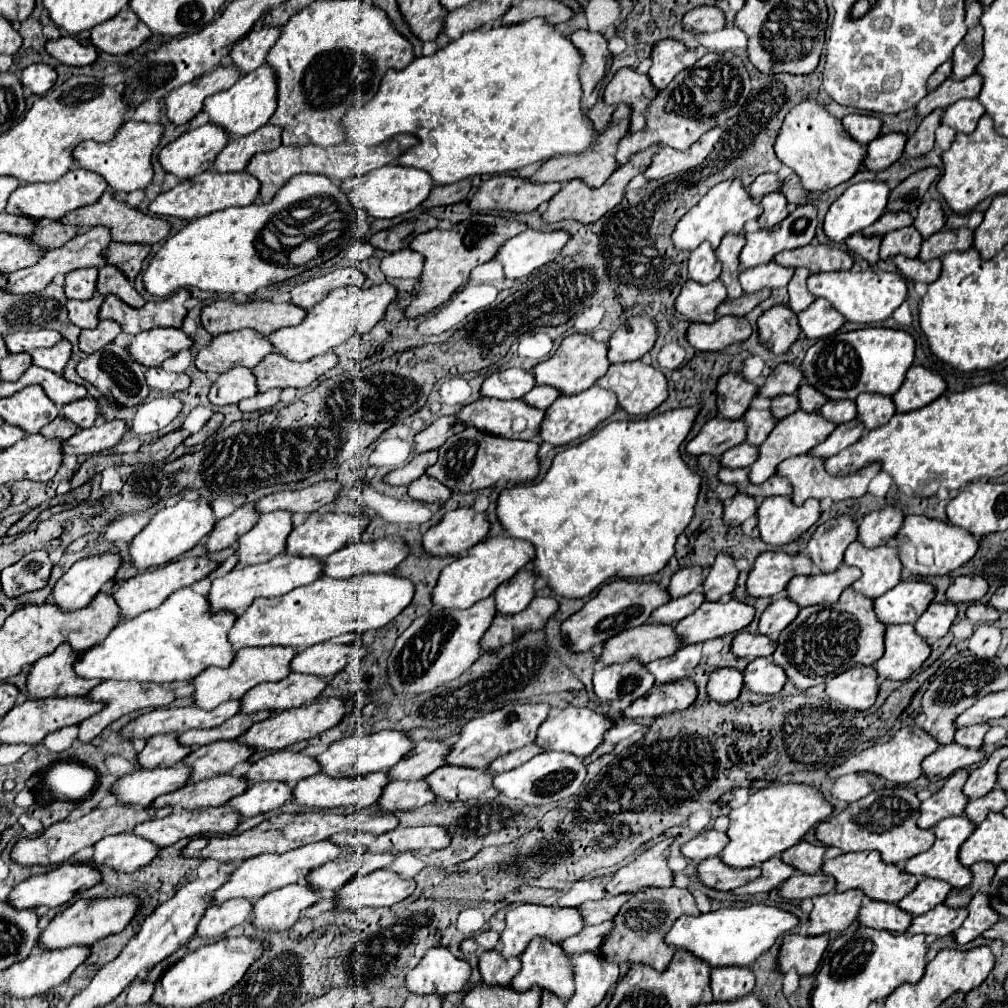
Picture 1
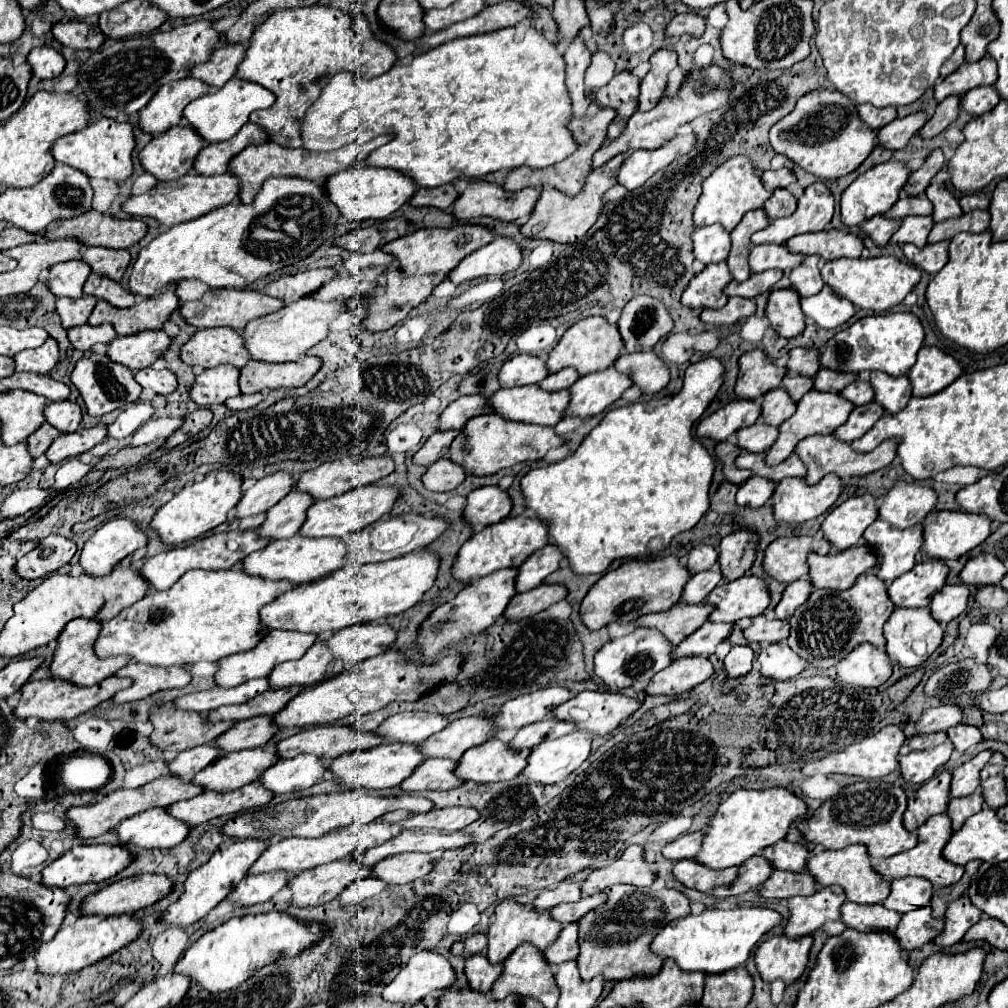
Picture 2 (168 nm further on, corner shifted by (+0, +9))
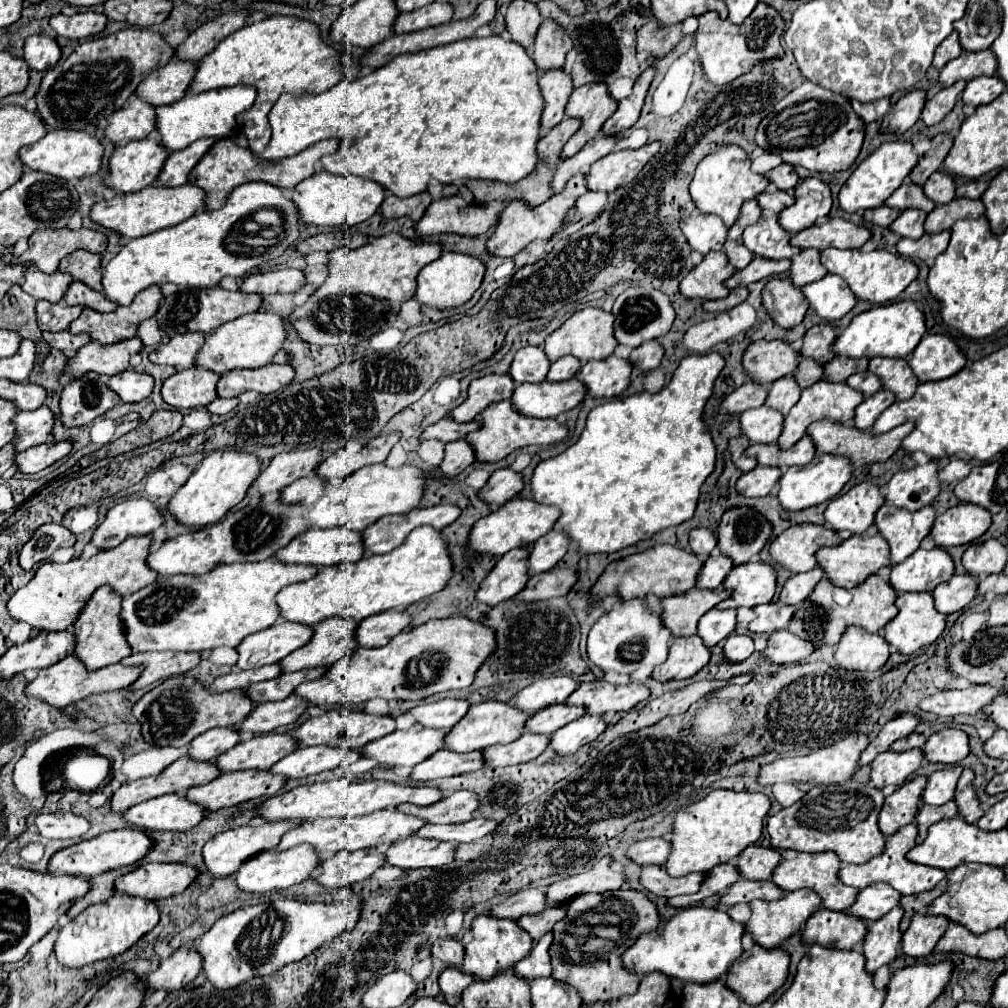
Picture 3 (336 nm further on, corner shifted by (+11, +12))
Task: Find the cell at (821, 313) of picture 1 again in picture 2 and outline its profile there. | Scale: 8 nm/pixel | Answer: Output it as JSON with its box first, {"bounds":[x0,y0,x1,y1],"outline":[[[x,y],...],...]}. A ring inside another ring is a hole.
{"bounds":[802,285,856,329],"outline":[[[824,285],[820,293],[802,299],[802,311],[816,325],[824,329],[836,329],[856,313],[856,307],[848,299],[844,299],[844,295]]]}

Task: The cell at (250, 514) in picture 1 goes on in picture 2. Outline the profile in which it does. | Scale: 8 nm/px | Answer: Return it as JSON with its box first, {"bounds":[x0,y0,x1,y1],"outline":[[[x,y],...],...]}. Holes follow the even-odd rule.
{"bounds":[236,471,296,519],"outline":[[[276,471],[272,475],[266,475],[248,491],[244,491],[240,503],[236,505],[236,517],[242,519],[248,515],[256,515],[260,511],[268,511],[282,497],[286,497],[294,489],[294,485],[296,477],[288,471]]]}

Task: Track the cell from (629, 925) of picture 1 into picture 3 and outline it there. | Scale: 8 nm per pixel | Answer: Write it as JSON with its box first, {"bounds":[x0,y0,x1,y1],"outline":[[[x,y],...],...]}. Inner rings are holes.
{"bounds":[549,888,659,1006],"outline":[[[619,888],[601,894],[589,892],[577,896],[567,904],[567,918],[553,926],[553,944],[549,948],[553,978],[575,986],[587,1006],[599,1000],[615,1000],[637,992],[641,976],[627,970],[621,956],[637,940],[637,936],[657,930],[659,922],[657,906],[639,890]]]}

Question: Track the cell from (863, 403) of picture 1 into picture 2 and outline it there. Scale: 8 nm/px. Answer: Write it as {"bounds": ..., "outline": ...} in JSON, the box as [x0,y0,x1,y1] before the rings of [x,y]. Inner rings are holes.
{"bounds":[870,371,912,413],"outline":[[[874,371],[870,375],[870,383],[876,391],[876,399],[888,413],[898,413],[906,407],[908,399],[912,397],[912,385],[906,375],[892,377],[884,375],[884,371]]]}

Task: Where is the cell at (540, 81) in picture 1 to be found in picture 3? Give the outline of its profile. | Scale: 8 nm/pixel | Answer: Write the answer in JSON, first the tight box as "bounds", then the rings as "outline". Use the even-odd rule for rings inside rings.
{"bounds":[257,36,545,196],"outline":[[[487,36],[465,38],[421,52],[397,56],[373,74],[343,80],[321,94],[281,96],[269,112],[269,124],[273,128],[269,148],[257,156],[265,160],[281,160],[299,154],[313,142],[341,138],[341,148],[323,160],[323,166],[327,166],[323,170],[341,176],[349,174],[377,180],[395,196],[415,196],[425,192],[431,178],[441,184],[451,184],[461,178],[517,182],[531,174],[539,160],[537,142],[541,140],[541,112],[545,100],[539,88],[537,64],[527,50],[513,40]],[[347,140],[353,140],[353,144],[349,146]]]}

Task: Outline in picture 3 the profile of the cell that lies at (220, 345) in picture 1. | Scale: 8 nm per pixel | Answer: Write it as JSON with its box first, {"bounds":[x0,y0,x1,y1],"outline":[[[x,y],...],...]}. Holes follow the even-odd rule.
{"bounds":[149,332,205,370],"outline":[[[203,332],[175,334],[167,344],[161,344],[157,350],[153,350],[149,358],[155,364],[169,364],[175,366],[177,370],[193,368],[203,344],[205,344]]]}

